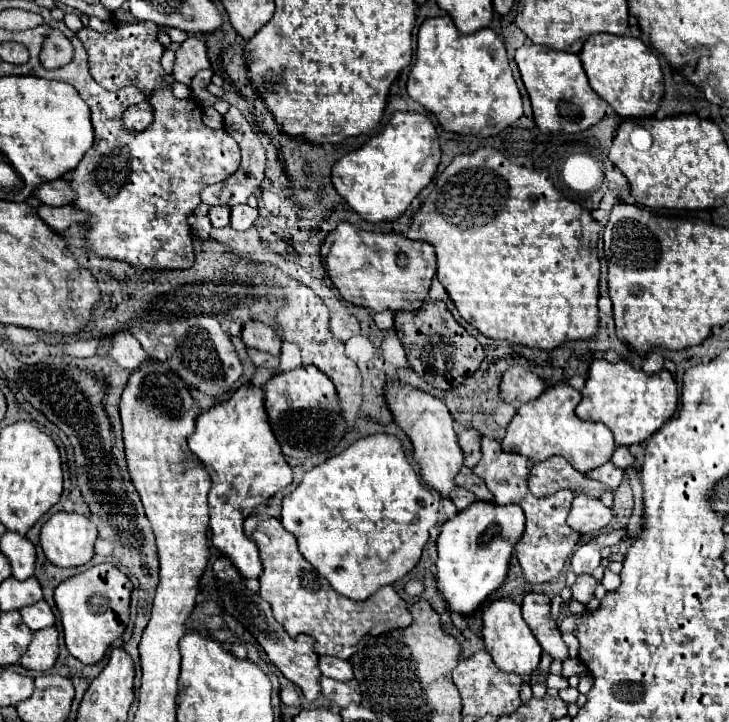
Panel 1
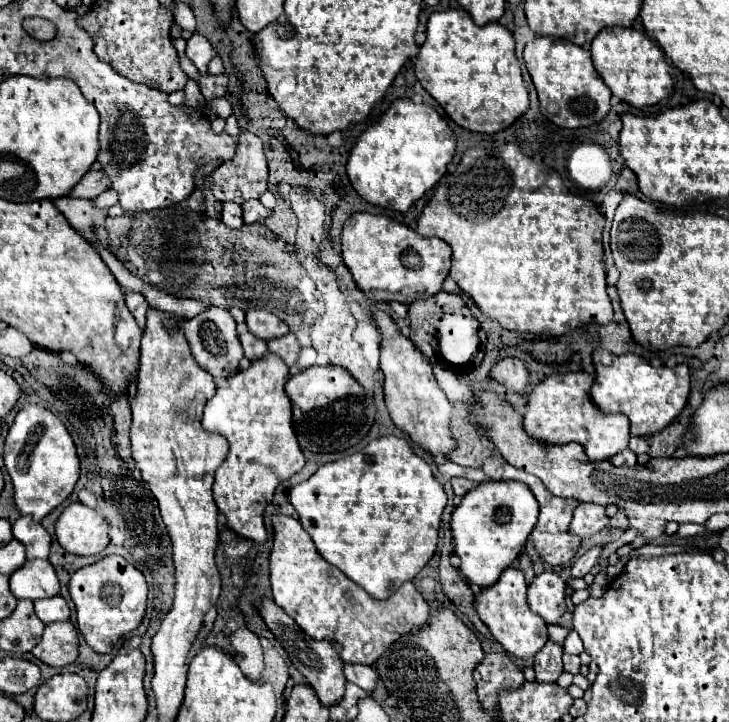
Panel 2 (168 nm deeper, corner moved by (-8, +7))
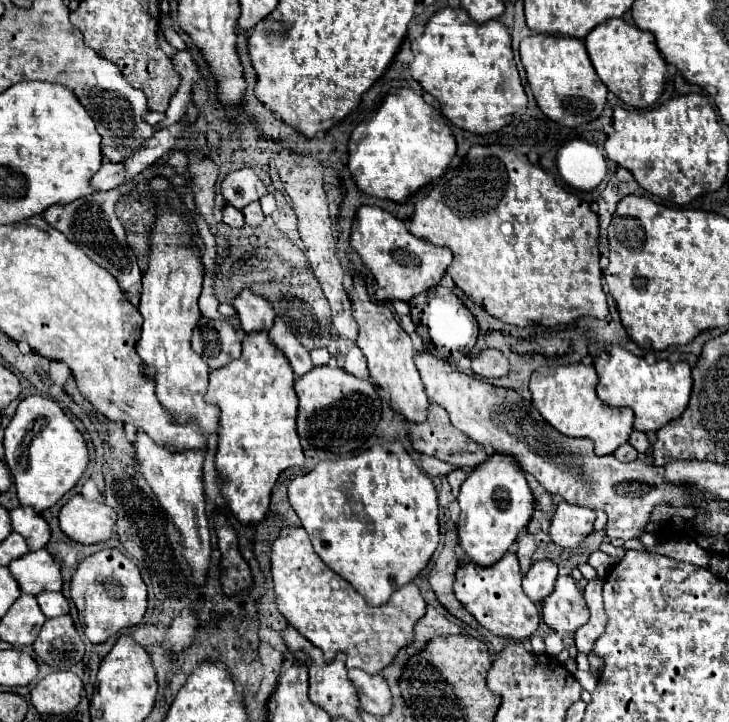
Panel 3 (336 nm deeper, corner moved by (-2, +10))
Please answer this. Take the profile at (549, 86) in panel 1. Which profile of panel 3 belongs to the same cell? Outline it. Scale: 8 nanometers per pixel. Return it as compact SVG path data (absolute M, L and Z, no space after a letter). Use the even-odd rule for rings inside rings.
M534 34L520 42L520 58L538 108L550 116L550 120L574 128L578 124L592 122L602 114L608 88L598 78L582 40L570 36Z

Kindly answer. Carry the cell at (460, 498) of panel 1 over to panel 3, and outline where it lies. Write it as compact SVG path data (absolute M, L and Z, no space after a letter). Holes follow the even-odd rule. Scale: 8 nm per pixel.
M456 468L456 470L452 470L448 476L448 482L450 482L450 486L452 486L452 492L456 494L458 490L460 490L460 486L462 486L462 482L466 480L466 472L462 470L462 468Z

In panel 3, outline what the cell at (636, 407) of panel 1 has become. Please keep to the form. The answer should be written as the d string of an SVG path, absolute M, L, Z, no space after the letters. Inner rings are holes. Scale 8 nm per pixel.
M604 342L590 344L588 350L600 378L596 386L598 398L608 406L632 408L636 414L634 430L656 432L662 426L666 426L670 420L682 416L692 390L692 370L688 362L672 364L668 360L660 360L648 364L644 358L634 356L616 344L604 344Z

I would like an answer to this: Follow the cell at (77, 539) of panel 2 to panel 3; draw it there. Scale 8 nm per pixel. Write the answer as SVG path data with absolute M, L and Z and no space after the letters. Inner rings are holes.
M82 494L70 498L60 510L62 532L80 544L104 542L112 536L116 512L104 502L88 502Z

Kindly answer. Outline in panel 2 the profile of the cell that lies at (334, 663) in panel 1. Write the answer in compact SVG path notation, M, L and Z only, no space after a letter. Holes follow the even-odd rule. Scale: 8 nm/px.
M344 663L344 675L348 681L356 683L358 687L366 689L368 693L374 689L376 685L376 671L370 665L360 665L360 663Z

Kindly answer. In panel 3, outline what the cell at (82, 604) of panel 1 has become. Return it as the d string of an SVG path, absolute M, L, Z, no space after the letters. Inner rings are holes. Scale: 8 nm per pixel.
M106 548L84 558L70 582L70 596L84 616L84 634L90 642L106 642L122 628L136 626L146 612L146 584L142 582L138 566L120 550Z

